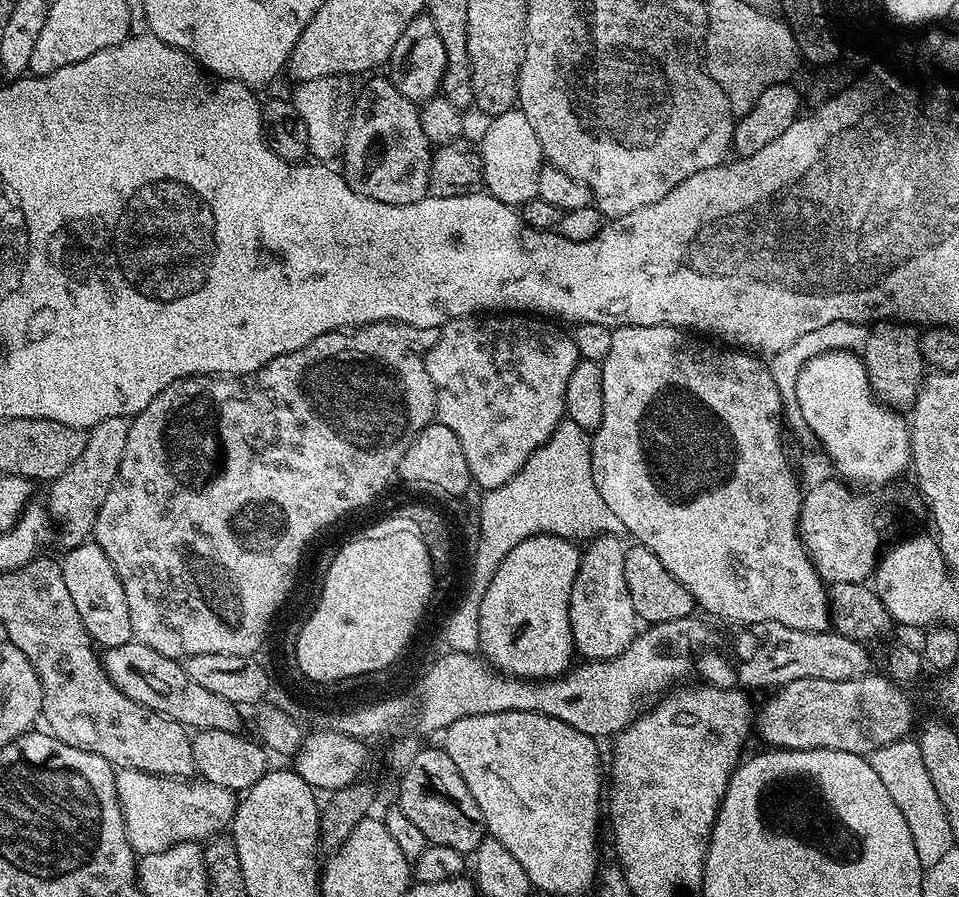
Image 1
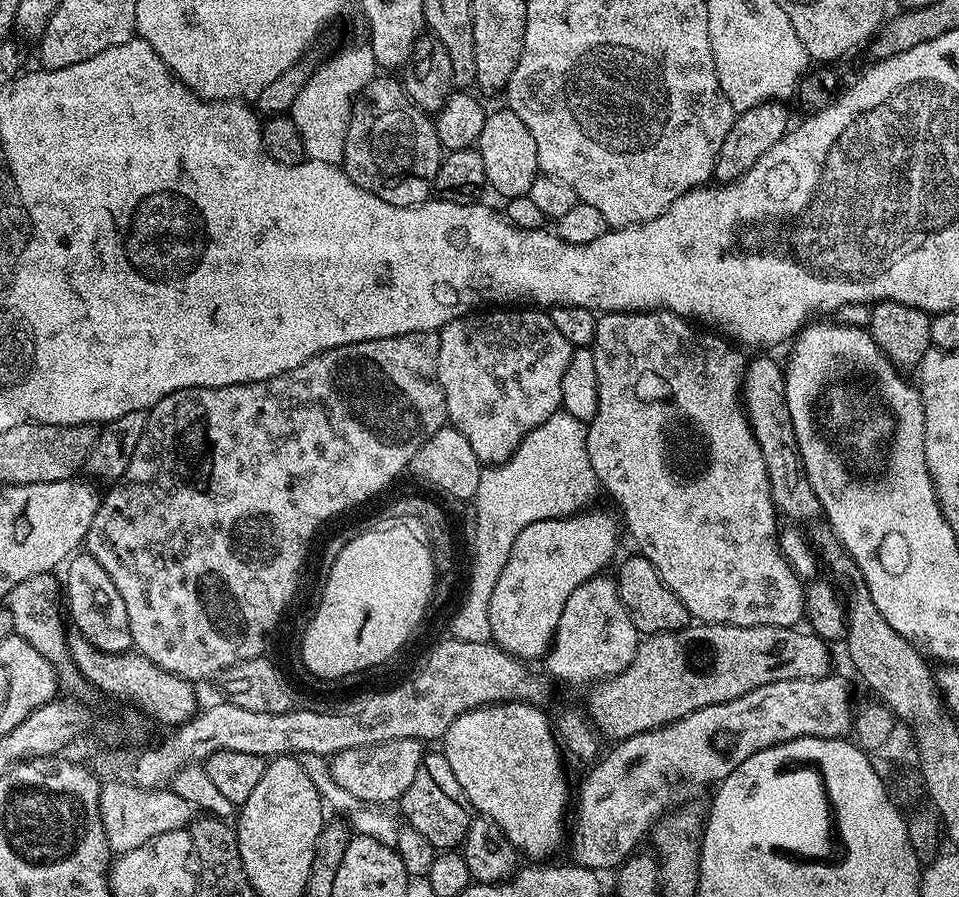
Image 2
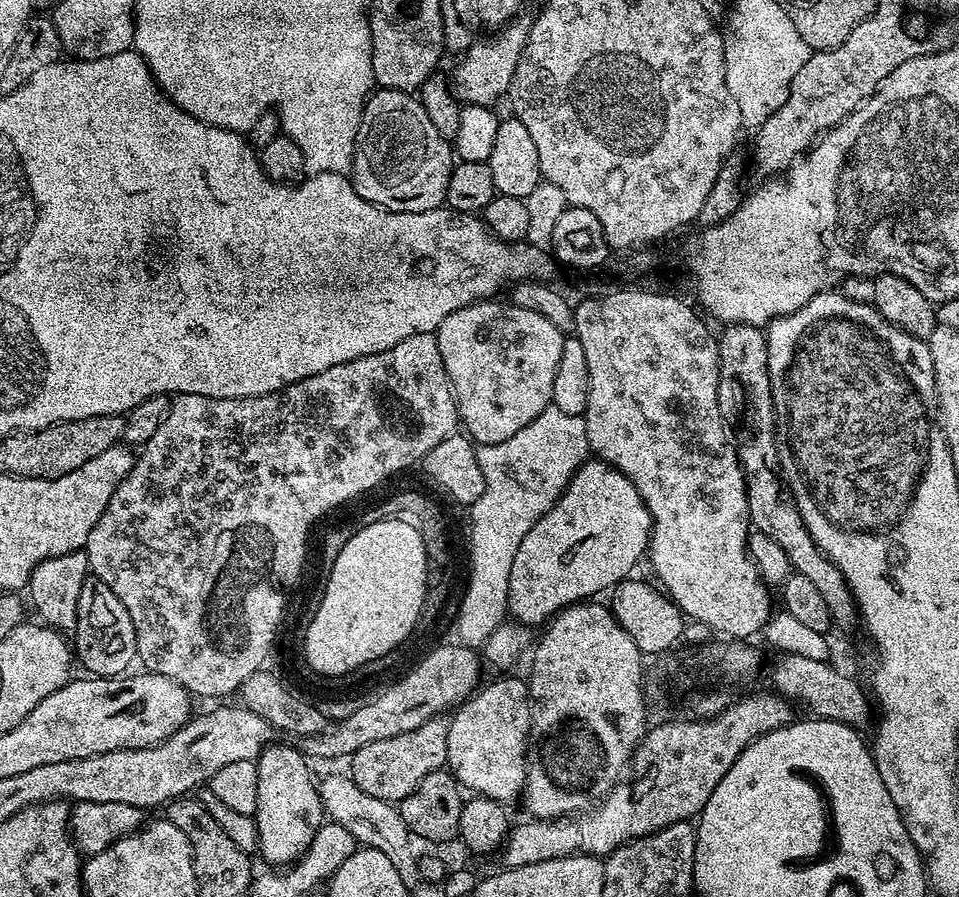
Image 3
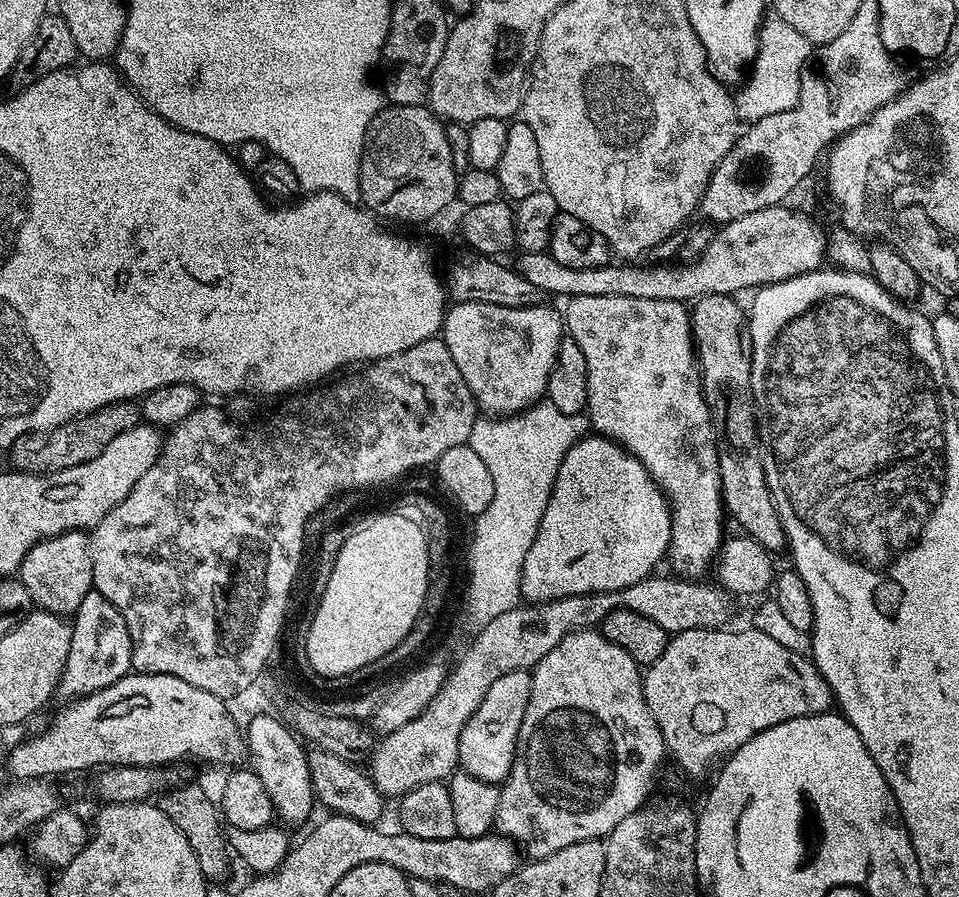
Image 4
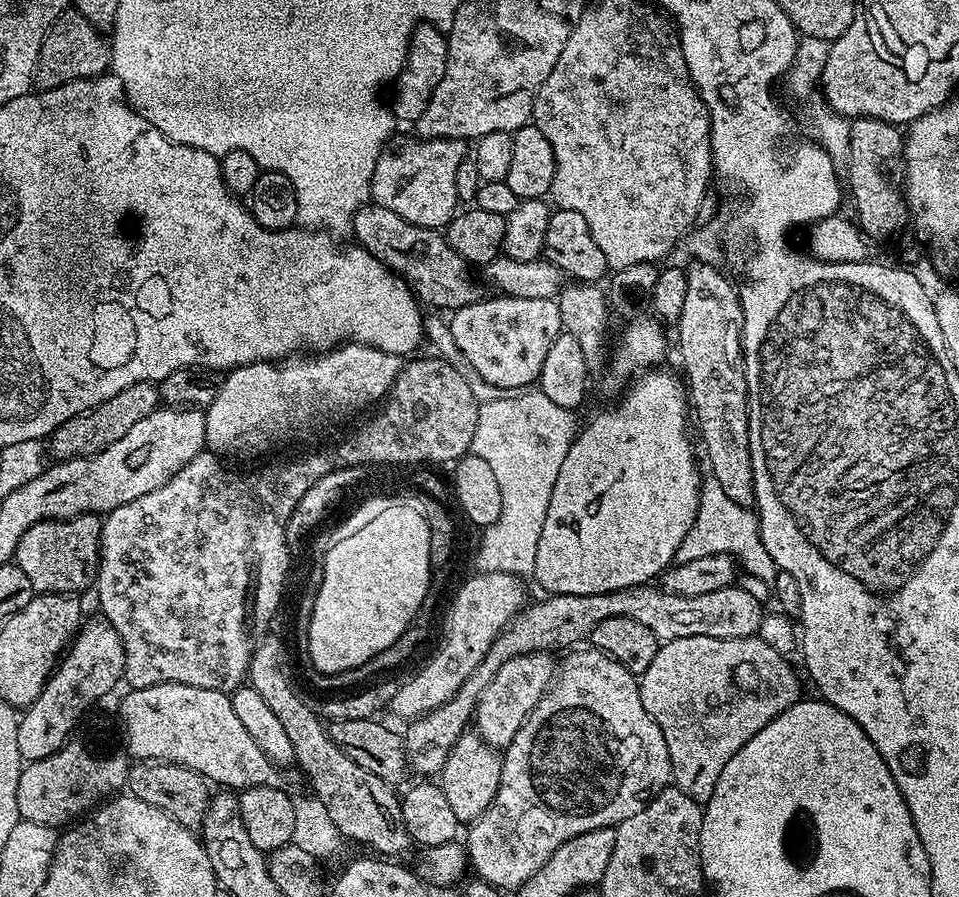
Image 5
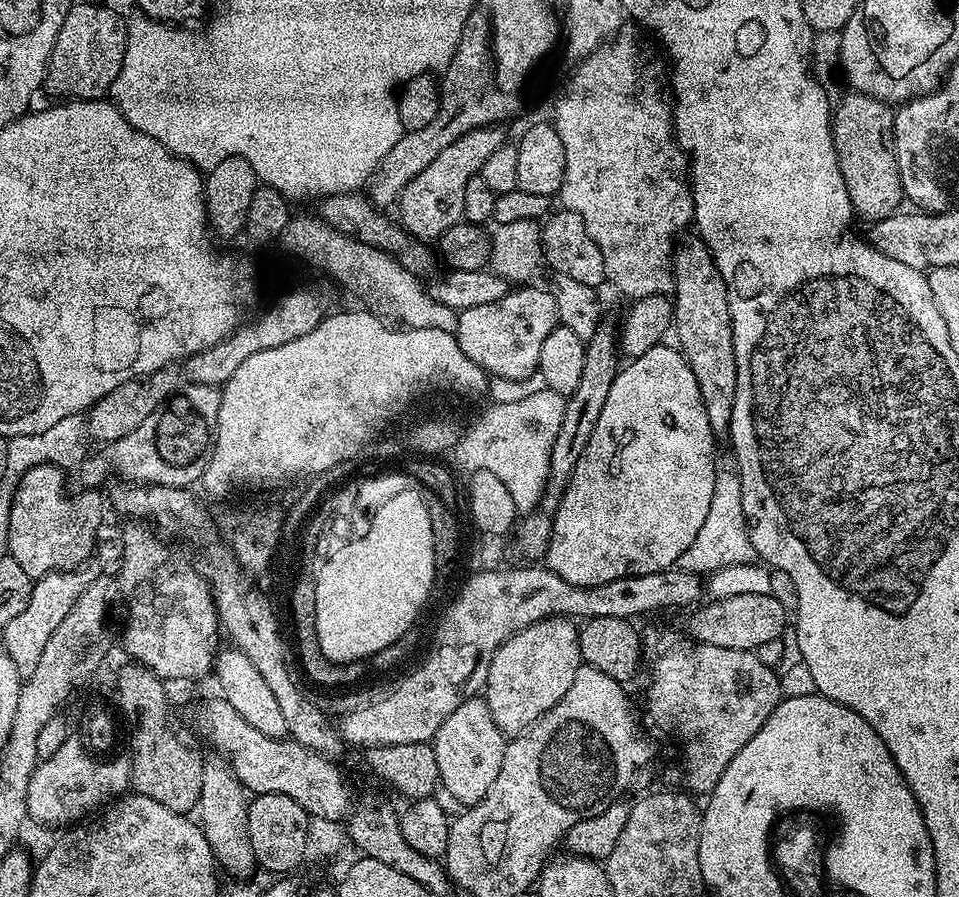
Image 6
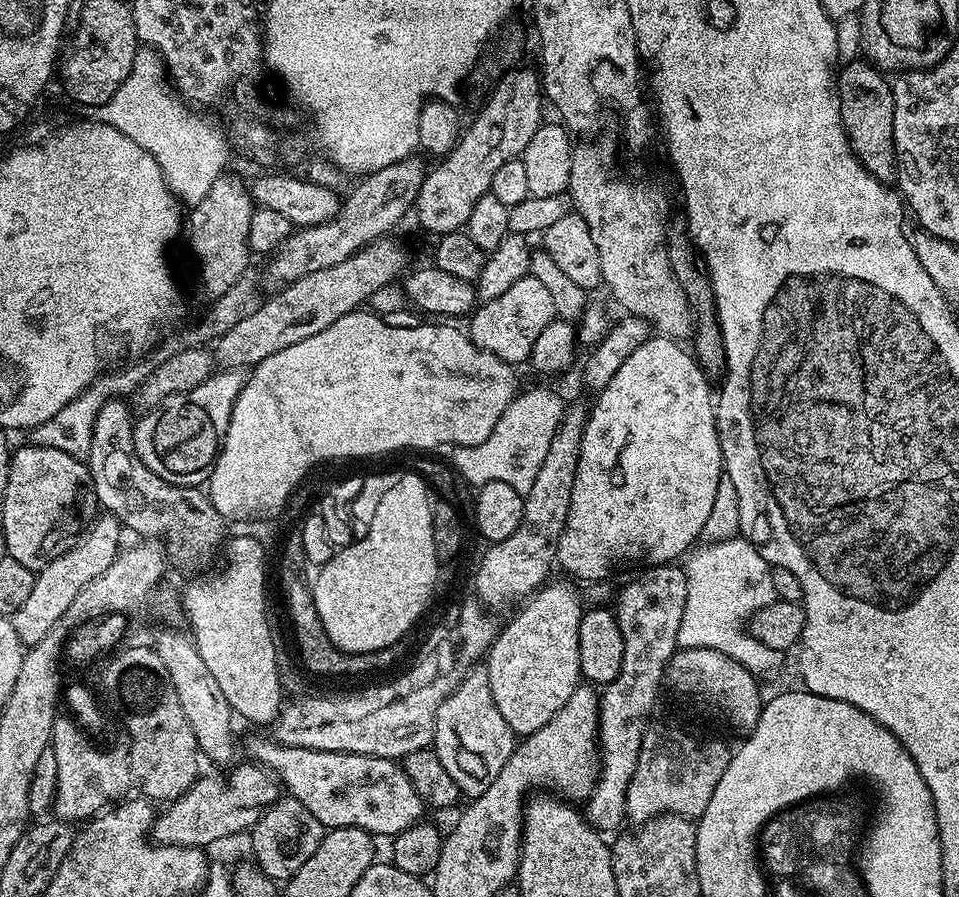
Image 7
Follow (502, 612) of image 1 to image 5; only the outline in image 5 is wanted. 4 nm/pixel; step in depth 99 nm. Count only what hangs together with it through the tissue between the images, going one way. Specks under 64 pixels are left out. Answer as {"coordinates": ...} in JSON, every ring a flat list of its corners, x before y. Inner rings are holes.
{"coordinates":[[648,370,643,373,635,381,636,385,632,389,629,387,627,391,623,393,624,397,617,402,613,408,608,408,605,412,600,412,588,425,581,427,576,433,574,442,570,446,570,450,566,450,566,458,562,461,562,467,558,470,558,479,554,482,554,494,550,494,550,506,546,509,546,522,542,522,542,535,538,537,538,554,534,554,534,570,532,571,532,576,534,580,537,580,542,587,545,588,545,593,551,594,553,596,565,596,566,594,606,594,607,592,617,592,623,588,634,588,637,586,647,585,649,582,655,581,652,580,661,575,673,563,675,558,675,551,678,550,679,544,682,542,683,538,686,537,687,531,690,530,692,523,695,522,696,515,699,512,699,502,700,502,700,489,702,481,702,473,700,474,699,470,696,469,696,452,692,449,692,440,688,437,688,424,690,428,690,404,686,399,686,388,683,383,680,384,671,376,668,372,660,372,664,370]]}

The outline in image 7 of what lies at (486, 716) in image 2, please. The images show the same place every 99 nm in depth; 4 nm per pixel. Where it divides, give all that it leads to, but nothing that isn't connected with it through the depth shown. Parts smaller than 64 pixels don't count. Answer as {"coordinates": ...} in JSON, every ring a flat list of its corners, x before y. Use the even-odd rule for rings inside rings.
{"coordinates":[[555,580,545,583,523,605,525,608,505,628,503,625,497,631,495,642,486,653,486,671,490,694,494,694,494,706,498,706,498,714,502,714,506,726,510,726,512,733,520,738,542,730,542,726,546,726,550,718,554,718,554,714,558,714,558,710,562,710,562,706,570,702,570,694,574,694,582,680,578,662,578,626,582,607,580,608,575,590,570,585]]}

